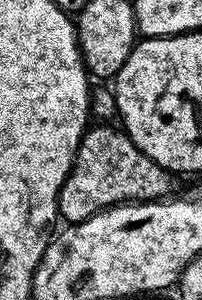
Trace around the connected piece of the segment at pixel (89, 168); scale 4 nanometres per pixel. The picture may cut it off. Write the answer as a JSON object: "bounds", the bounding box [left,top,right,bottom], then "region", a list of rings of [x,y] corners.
{"bounds":[58,125,173,224],"region":[[[92,125],[85,131],[76,160],[72,163],[70,173],[60,190],[58,200],[58,215],[65,224],[81,223],[108,207],[116,207],[119,203],[147,203],[150,199],[162,199],[169,194],[173,176],[164,168],[158,166],[138,145],[134,145],[132,138],[123,130],[115,131],[112,125]]]}

